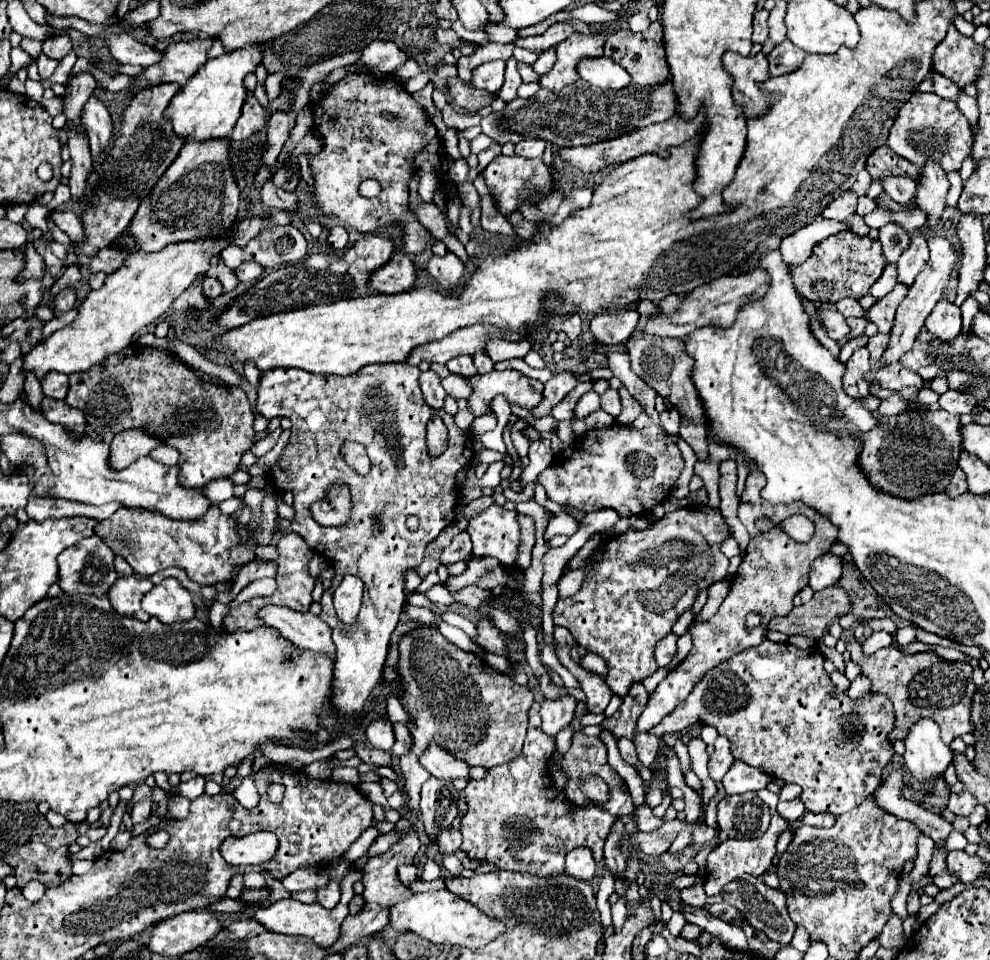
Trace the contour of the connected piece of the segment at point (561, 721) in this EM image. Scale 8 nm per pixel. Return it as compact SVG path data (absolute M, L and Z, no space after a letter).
M565 696L559 700L545 700L539 710L541 720L543 720L541 730L547 736L557 736L565 726L571 724L575 704L577 704L577 700L571 696Z

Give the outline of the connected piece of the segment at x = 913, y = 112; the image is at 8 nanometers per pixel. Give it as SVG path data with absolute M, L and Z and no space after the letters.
M915 92L899 110L899 116L895 118L895 124L891 126L887 146L913 162L915 166L923 168L927 160L939 162L943 170L959 172L961 162L971 154L973 148L973 132L969 128L967 118L959 112L957 104L951 100L945 100L933 92Z

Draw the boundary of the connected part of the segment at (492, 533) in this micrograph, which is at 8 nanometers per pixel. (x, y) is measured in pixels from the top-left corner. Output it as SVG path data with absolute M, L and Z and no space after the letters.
M493 504L469 520L467 532L471 534L475 556L493 556L503 566L513 566L519 544L519 522L511 510Z

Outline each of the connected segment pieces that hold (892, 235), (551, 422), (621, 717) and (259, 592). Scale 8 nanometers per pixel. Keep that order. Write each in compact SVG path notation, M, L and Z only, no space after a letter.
M887 224L879 228L879 240L883 244L883 254L889 264L897 262L899 254L903 254L903 250L909 246L907 232L895 224Z
M549 414L549 416L543 416L543 418L535 418L535 422L533 422L533 428L537 428L539 432L543 432L543 434L547 434L547 432L555 432L557 430L557 426L559 426L559 422Z
M635 682L627 698L623 698L619 710L611 718L603 720L603 728L609 730L615 738L631 738L635 732L635 722L639 714L645 710L647 700L649 700L647 690L643 688L641 682Z
M275 578L255 580L255 582L251 582L249 586L245 586L245 588L237 594L237 598L235 598L233 602L229 602L229 610L235 610L235 608L241 606L245 600L251 600L251 598L257 598L257 596L271 596L275 590L277 590Z

